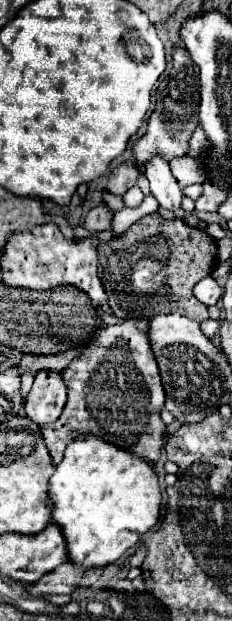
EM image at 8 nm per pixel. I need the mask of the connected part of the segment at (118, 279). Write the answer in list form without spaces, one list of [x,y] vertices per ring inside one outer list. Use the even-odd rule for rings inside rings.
[[[148,214],[136,224],[132,224],[122,236],[114,236],[112,240],[98,246],[98,276],[102,278],[102,286],[108,294],[108,306],[114,316],[130,318],[130,316],[150,316],[150,314],[168,314],[178,312],[190,320],[204,322],[208,320],[208,308],[202,306],[192,294],[192,288],[198,280],[210,274],[216,264],[216,242],[214,238],[198,228],[190,228],[182,220],[164,220],[158,214]],[[130,294],[144,296],[144,304],[136,304],[130,300]]]

